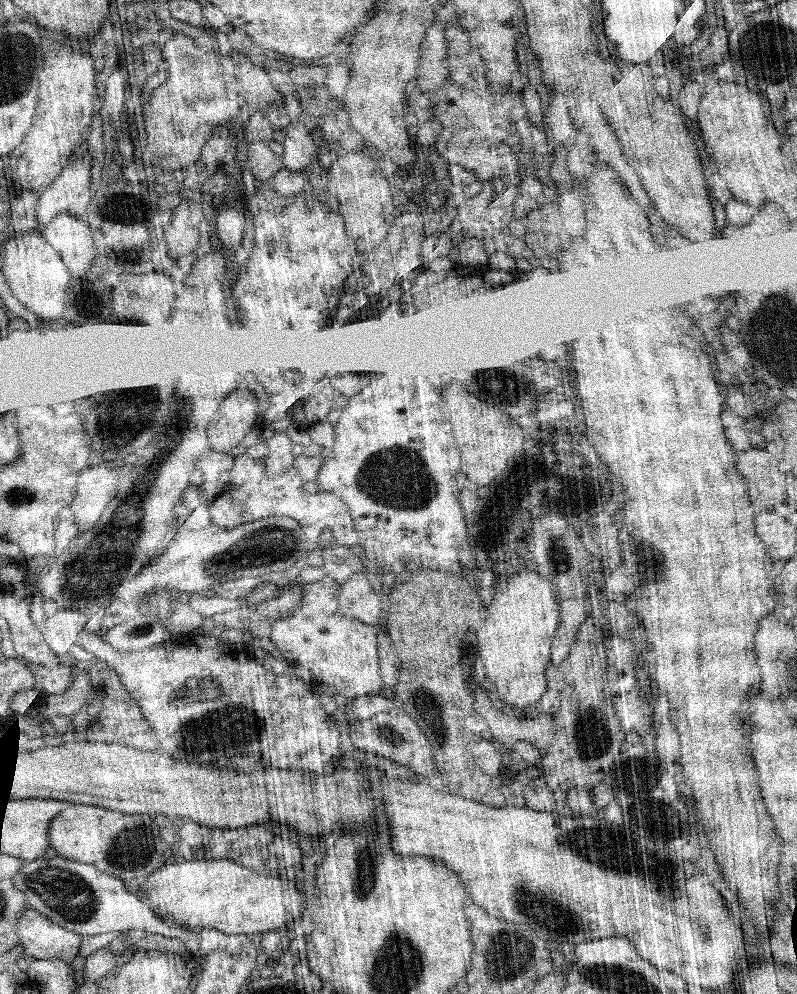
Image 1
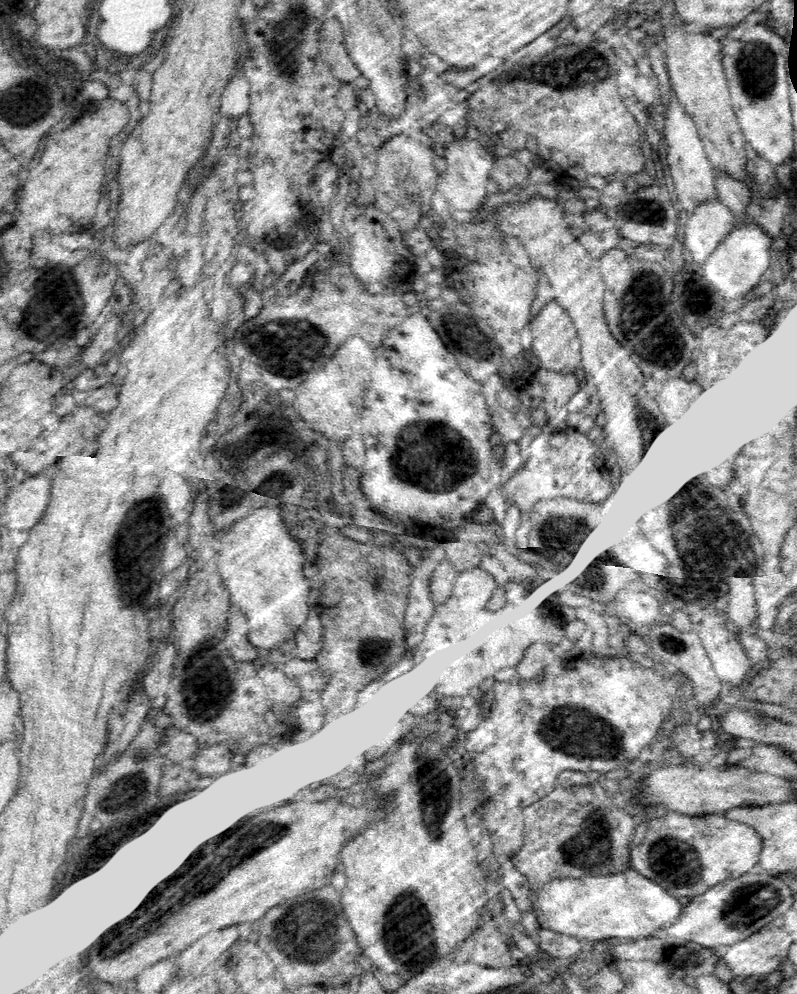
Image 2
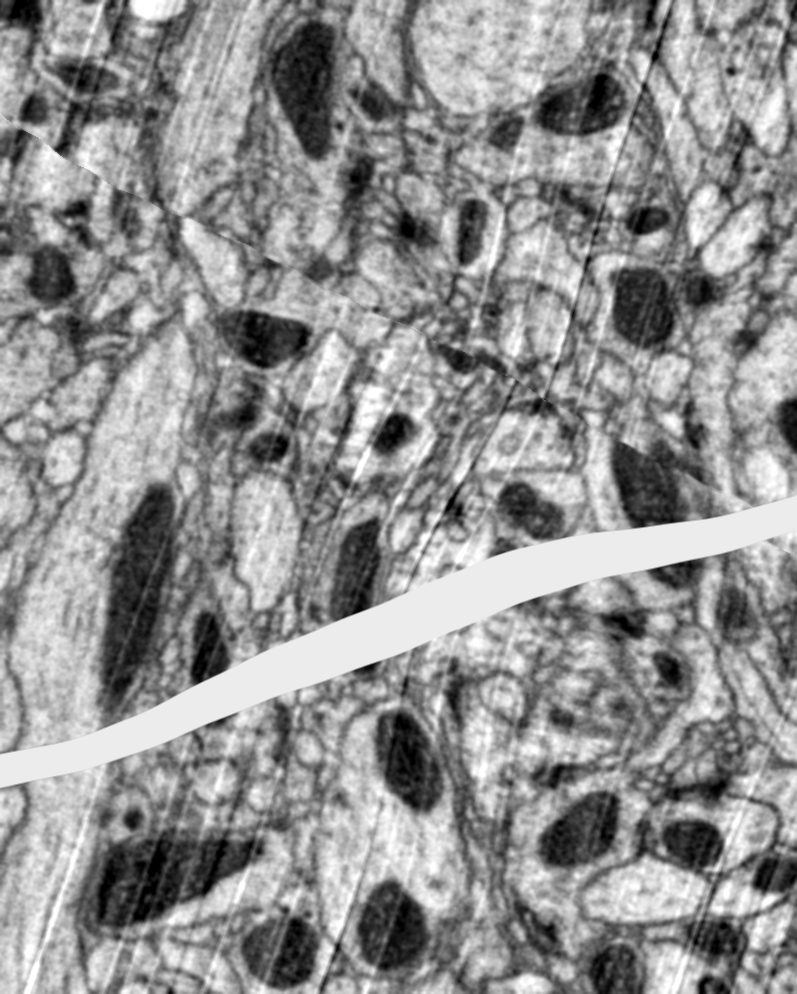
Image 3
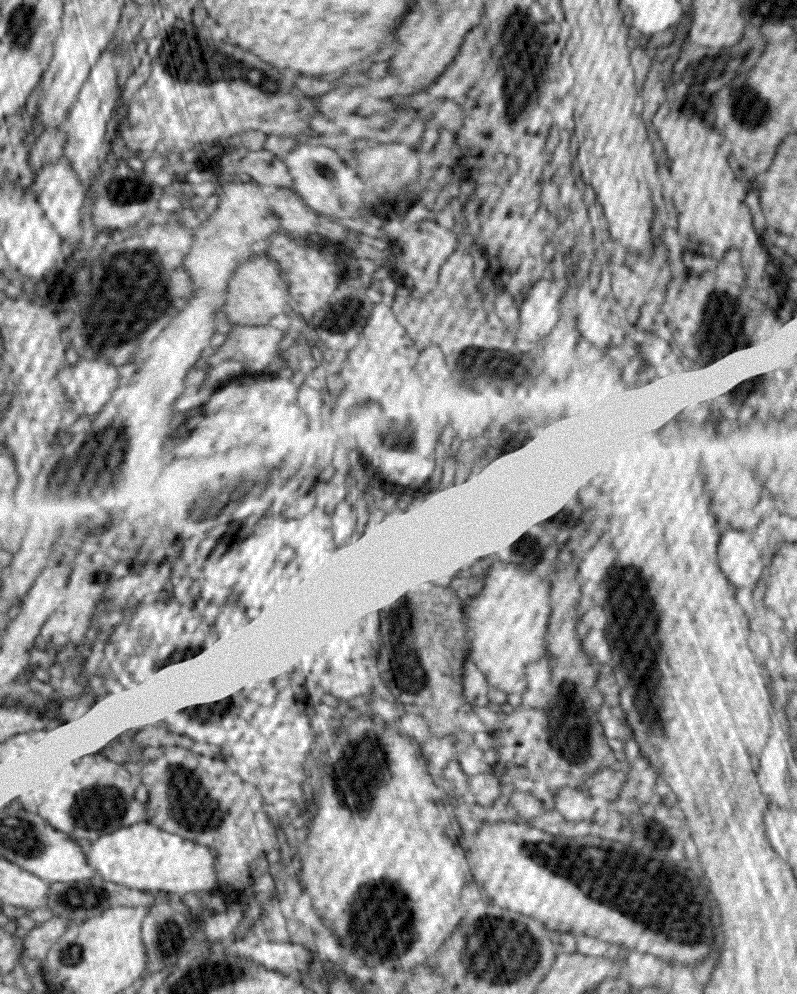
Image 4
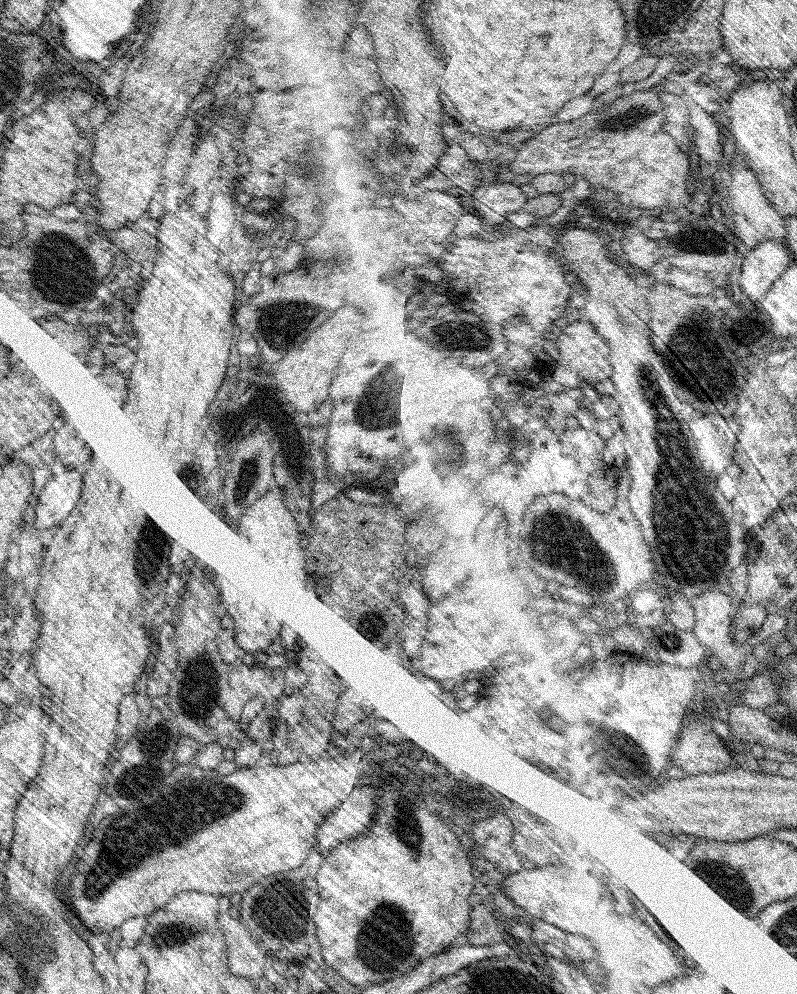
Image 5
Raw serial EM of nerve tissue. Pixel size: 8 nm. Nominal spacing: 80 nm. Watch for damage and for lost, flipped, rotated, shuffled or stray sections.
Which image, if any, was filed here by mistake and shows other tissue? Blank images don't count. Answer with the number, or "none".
none

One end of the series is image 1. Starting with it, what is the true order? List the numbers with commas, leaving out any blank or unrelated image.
1, 5, 2, 4, 3

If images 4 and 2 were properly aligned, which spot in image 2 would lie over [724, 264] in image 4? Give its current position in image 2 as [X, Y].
[55, 242]

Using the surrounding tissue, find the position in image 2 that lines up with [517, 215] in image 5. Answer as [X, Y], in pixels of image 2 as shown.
[486, 177]

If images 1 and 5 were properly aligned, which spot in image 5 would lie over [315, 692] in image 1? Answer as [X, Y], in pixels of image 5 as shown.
[490, 680]

